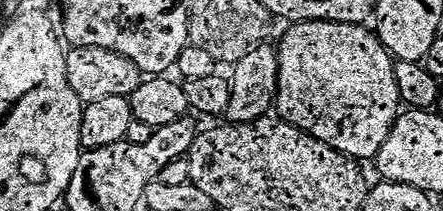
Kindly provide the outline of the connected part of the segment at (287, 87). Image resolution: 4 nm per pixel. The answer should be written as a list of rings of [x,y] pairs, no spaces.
[[[294,23],[288,29],[290,31],[282,37],[281,47],[279,46],[277,51],[279,77],[275,100],[276,114],[351,159],[376,160],[379,149],[383,149],[391,129],[397,124],[398,115],[403,111],[395,60],[389,50],[365,25]]]

